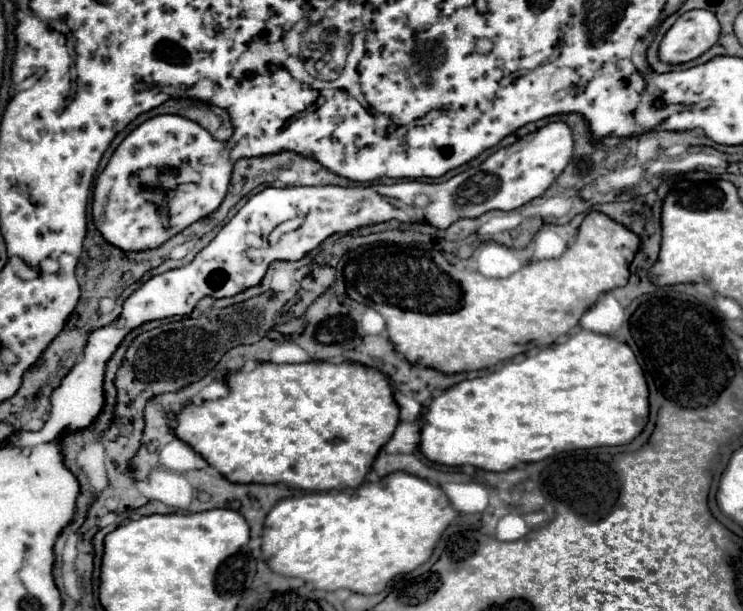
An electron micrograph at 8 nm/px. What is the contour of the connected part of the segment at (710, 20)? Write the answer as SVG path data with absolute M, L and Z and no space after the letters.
M689 10L677 18L659 46L659 58L667 64L689 62L707 52L719 38L721 24L709 10Z

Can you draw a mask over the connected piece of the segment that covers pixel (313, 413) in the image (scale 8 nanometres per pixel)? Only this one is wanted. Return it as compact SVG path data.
M259 362L251 372L227 374L229 394L225 398L185 404L175 414L173 434L189 444L223 478L233 484L287 484L303 490L357 488L371 470L381 446L393 436L399 422L399 406L391 396L391 382L385 374L363 364L273 364Z

